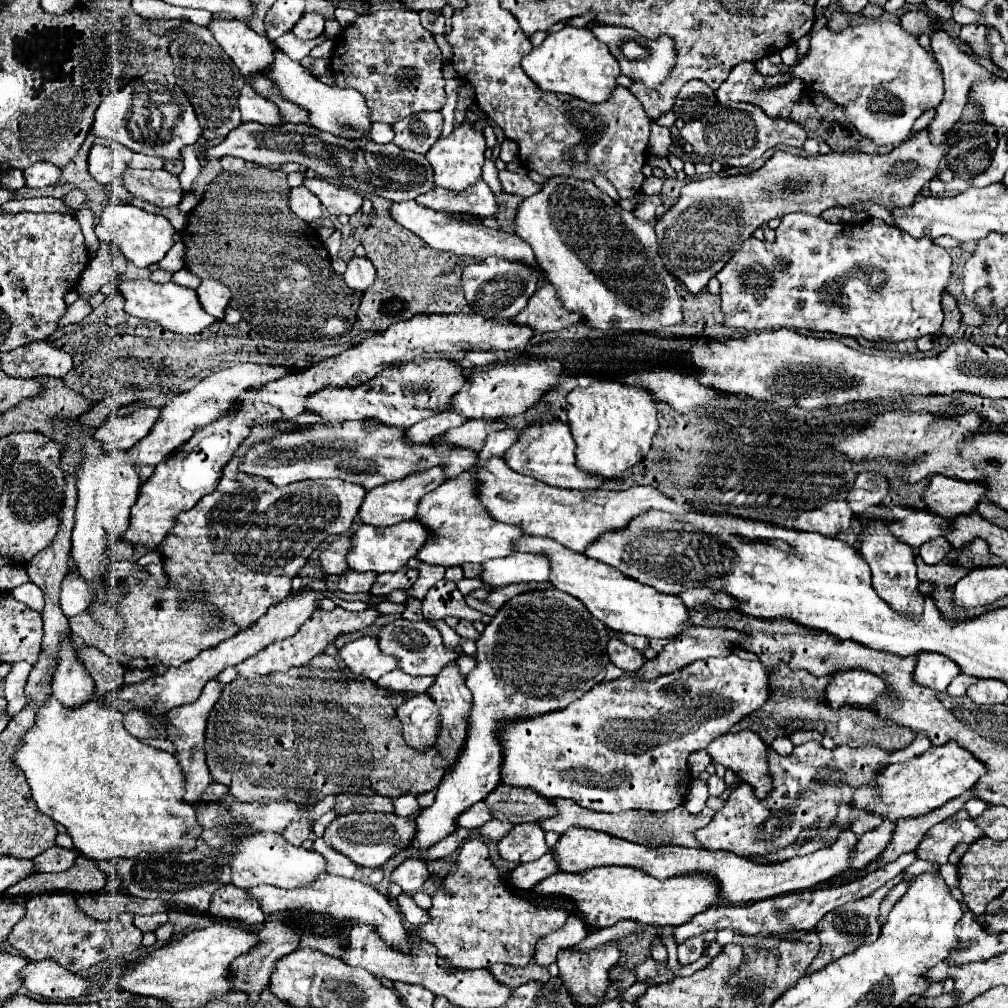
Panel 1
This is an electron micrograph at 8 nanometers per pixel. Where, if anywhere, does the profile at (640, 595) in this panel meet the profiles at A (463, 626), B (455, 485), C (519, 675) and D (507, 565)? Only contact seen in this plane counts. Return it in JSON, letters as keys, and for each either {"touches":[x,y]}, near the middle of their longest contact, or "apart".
{"A":"apart","B":{"touches":[517,541]},"C":{"touches":[583,604]},"D":{"touches":[546,557]}}

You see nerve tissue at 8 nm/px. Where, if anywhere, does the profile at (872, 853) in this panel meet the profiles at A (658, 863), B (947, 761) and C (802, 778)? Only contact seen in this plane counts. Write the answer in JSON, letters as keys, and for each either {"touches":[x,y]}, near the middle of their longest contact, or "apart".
{"A":{"touches":[853,853]},"B":{"touches":[890,818]},"C":"apart"}

